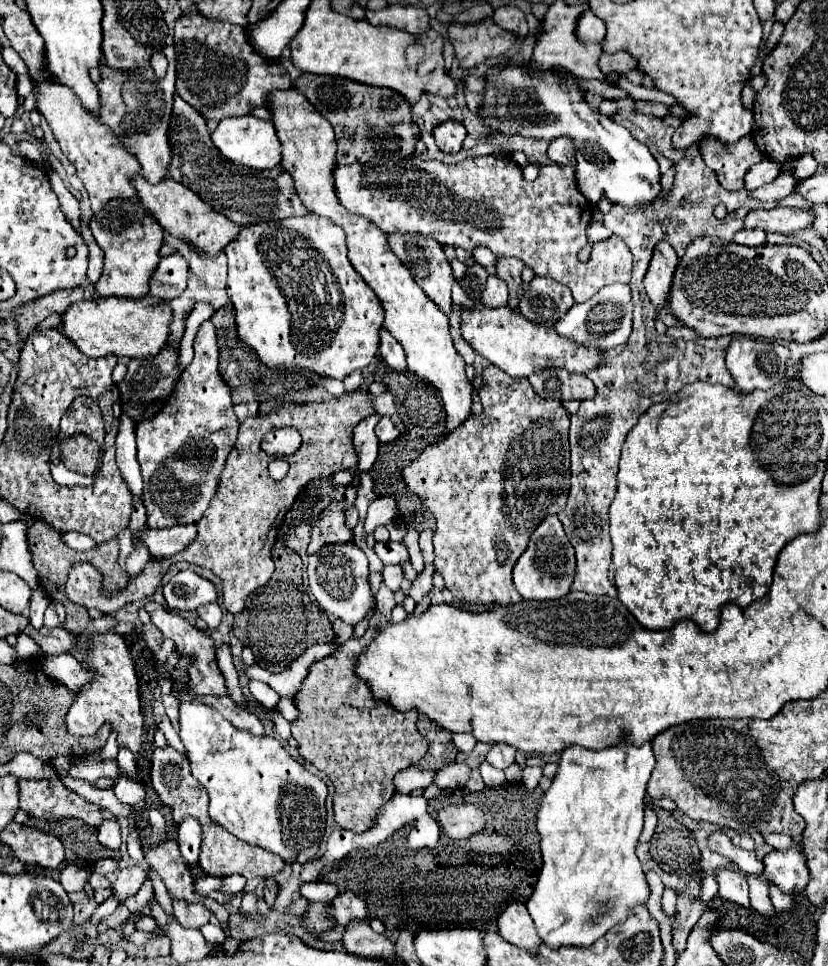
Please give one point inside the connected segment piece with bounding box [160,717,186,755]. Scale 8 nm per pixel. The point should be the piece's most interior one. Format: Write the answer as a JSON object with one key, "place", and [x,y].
{"place":[171,735]}

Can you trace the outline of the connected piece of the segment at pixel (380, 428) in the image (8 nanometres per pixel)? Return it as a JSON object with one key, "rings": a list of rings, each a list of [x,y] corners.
{"rings":[[[382,417],[380,423],[376,425],[376,437],[380,443],[388,443],[394,441],[400,435],[400,431],[394,427],[394,423],[390,421],[390,417]]]}

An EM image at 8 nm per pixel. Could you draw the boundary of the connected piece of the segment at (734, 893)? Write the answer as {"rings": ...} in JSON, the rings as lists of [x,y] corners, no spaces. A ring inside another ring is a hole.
{"rings":[[[722,869],[716,873],[716,879],[718,879],[718,895],[722,899],[728,899],[732,903],[738,903],[750,909],[748,883],[742,873],[736,873],[732,869]]]}

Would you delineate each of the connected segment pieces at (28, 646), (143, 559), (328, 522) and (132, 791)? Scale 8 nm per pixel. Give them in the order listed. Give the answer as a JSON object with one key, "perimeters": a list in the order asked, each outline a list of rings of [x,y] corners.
{"perimeters":[[[[20,633],[17,636],[17,641],[14,648],[20,659],[28,661],[28,655],[40,655],[42,653],[40,647],[38,647],[38,643],[30,635],[26,635],[26,633]]],[[[140,545],[140,547],[135,548],[128,555],[126,559],[126,571],[134,577],[134,575],[138,575],[146,563],[150,561],[150,553],[144,545]]],[[[322,511],[320,521],[312,527],[312,539],[308,545],[308,553],[312,555],[328,543],[346,543],[350,541],[350,537],[352,537],[352,531],[344,525],[344,513]]],[[[120,777],[114,785],[114,793],[120,801],[130,803],[130,805],[144,805],[144,785],[138,779],[128,779],[128,777]]]]}

